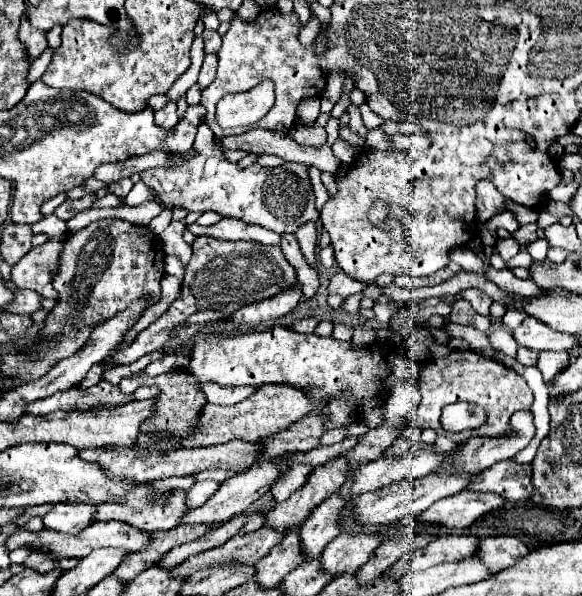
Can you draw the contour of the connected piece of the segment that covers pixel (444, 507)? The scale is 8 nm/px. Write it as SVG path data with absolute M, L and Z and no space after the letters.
M464 490L456 496L448 496L444 500L438 500L422 512L420 516L408 516L402 520L406 526L418 526L418 524L444 524L450 528L466 528L474 524L478 518L492 514L500 510L506 504L506 500L494 492L474 492Z

